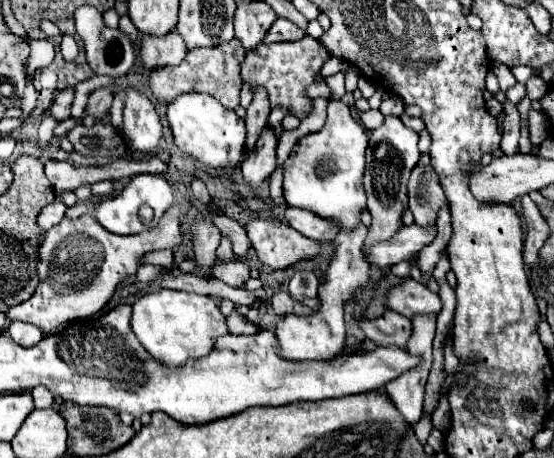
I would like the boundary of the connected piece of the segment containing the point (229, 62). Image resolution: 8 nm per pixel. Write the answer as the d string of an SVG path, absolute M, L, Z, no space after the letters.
M229 40L227 44L221 44L219 48L197 48L195 52L189 52L183 60L183 64L175 68L161 68L159 72L151 72L149 88L151 94L169 104L179 94L185 92L205 92L213 98L217 98L225 108L233 110L239 106L239 88L241 88L241 76L239 76L239 64L245 58L245 50L239 42Z

